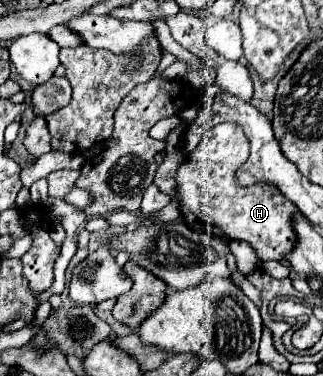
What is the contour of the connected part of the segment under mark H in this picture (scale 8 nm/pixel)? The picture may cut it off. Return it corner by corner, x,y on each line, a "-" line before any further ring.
236,123
212,127
198,143
194,155
186,157
178,169
180,209
186,225
194,231
216,235
220,239
246,241
262,261
284,259
294,247
292,213
296,207
278,195
274,187
238,187
234,179
238,167
248,159
248,139

